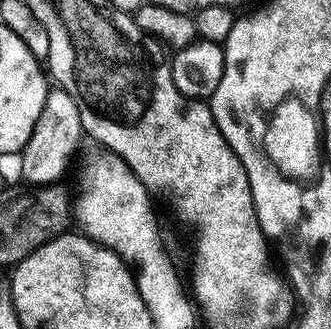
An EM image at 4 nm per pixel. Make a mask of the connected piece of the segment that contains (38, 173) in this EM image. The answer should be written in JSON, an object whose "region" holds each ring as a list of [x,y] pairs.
{"region":[[[59,88],[49,89],[46,104],[42,104],[42,116],[38,116],[38,124],[34,124],[34,132],[18,158],[20,170],[28,181],[25,183],[36,188],[59,183],[60,176],[83,134],[82,120],[78,112],[78,104],[74,104],[74,96]]]}

